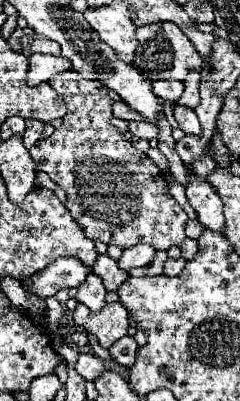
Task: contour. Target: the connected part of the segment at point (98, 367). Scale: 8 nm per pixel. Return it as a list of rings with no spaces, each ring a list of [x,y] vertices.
[[[79,354],[79,360],[75,362],[75,370],[85,380],[97,380],[101,372],[105,372],[105,366],[103,366],[103,360],[93,354]]]

